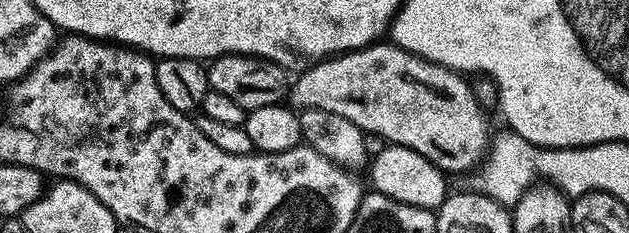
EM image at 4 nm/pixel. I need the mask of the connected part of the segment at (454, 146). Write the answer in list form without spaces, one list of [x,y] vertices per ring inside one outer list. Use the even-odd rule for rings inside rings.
[[[374,42],[367,48],[358,48],[351,52],[334,55],[332,58],[322,59],[314,68],[309,68],[297,81],[290,83],[287,88],[287,100],[294,109],[304,110],[306,108],[318,108],[319,110],[327,110],[331,114],[339,114],[343,118],[347,118],[351,122],[355,122],[355,126],[359,126],[361,131],[366,134],[374,132],[377,136],[382,136],[385,142],[389,144],[398,144],[404,148],[415,150],[419,154],[423,154],[423,158],[427,158],[434,166],[441,169],[446,174],[452,174],[455,170],[461,170],[471,165],[477,158],[482,157],[483,151],[487,146],[487,136],[485,140],[485,118],[477,109],[477,104],[473,101],[473,94],[468,86],[464,84],[462,77],[456,71],[444,68],[441,64],[433,64],[430,60],[416,56],[413,52],[408,52],[406,48],[398,48],[392,42]]]

